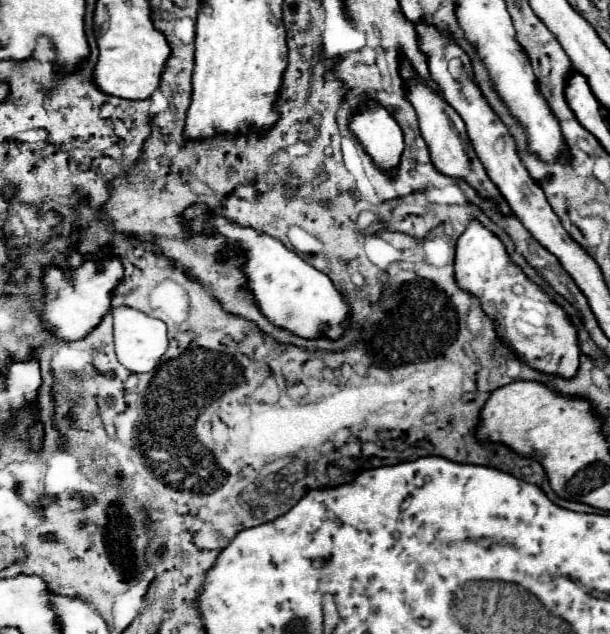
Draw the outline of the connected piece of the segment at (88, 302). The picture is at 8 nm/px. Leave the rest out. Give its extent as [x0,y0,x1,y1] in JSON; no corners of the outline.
[43,249,123,341]

